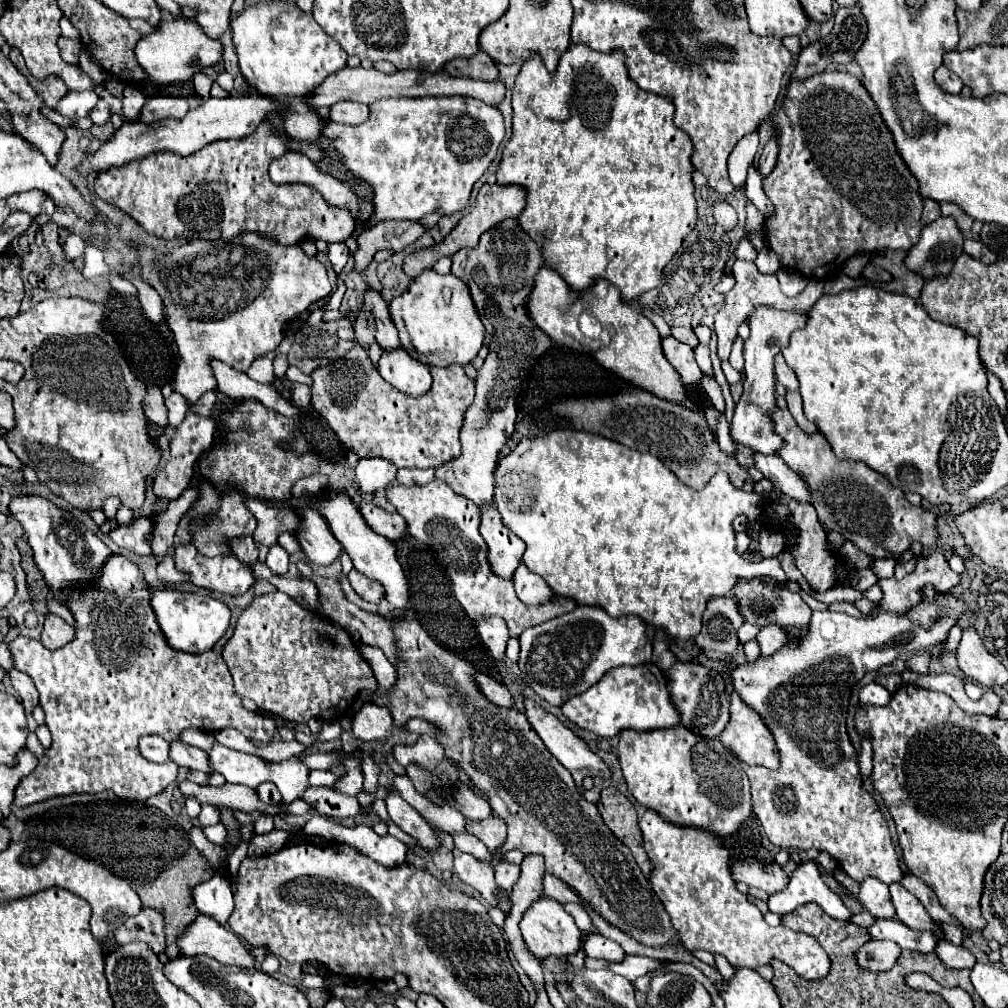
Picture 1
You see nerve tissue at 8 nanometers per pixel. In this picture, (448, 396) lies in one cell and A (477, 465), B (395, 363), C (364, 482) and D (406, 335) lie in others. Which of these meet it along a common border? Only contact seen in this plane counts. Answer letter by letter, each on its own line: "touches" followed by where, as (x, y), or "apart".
A: touches (459, 429)
B: touches (402, 391)
C: touches (382, 458)
D: touches (447, 365)

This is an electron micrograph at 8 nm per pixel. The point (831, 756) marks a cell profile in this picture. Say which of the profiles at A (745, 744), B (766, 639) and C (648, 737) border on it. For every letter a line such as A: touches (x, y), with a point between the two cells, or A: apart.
A: touches (767, 729)
B: touches (777, 649)
C: touches (750, 789)

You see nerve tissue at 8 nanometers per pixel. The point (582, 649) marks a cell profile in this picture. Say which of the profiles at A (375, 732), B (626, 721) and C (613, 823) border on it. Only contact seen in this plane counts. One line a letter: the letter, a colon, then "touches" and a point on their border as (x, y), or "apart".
A: apart
B: touches (601, 678)
C: apart

